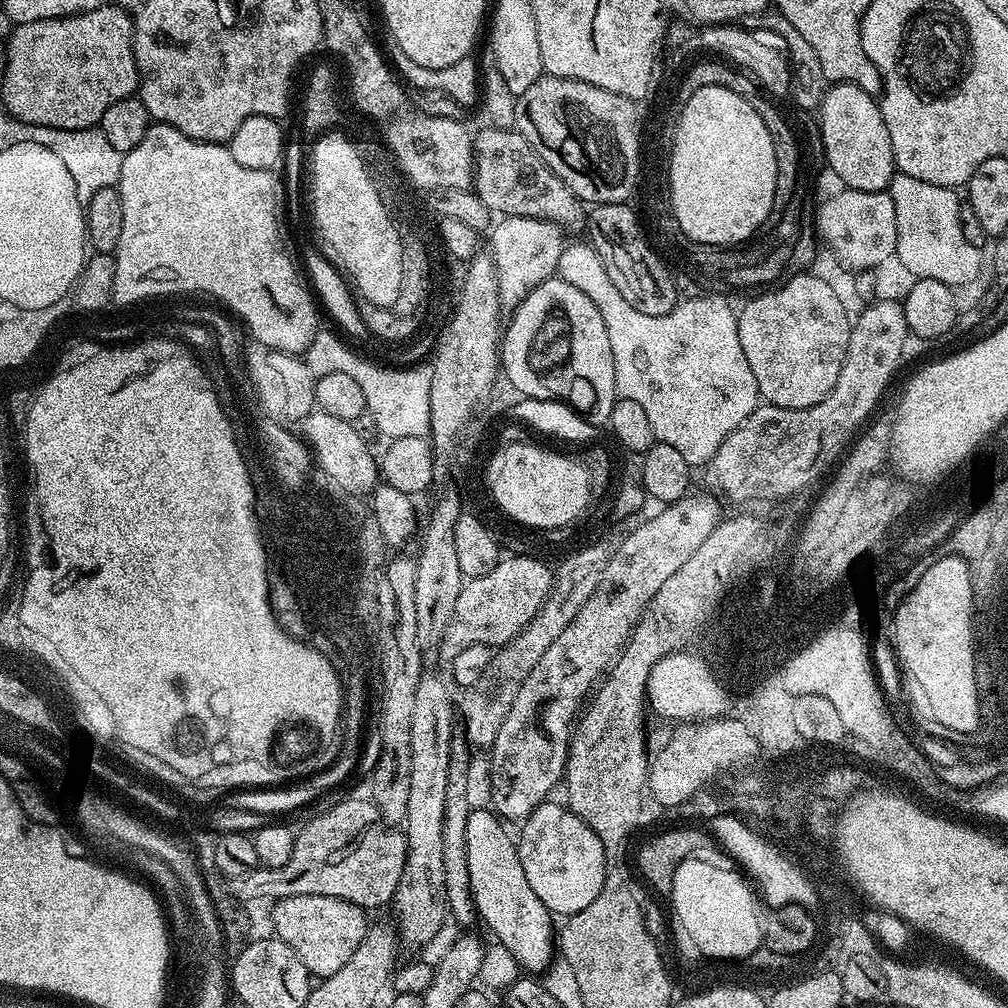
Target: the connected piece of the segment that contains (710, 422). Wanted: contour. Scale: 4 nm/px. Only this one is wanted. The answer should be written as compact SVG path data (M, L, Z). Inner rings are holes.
M565 243L562 258L558 258L556 276L570 282L570 286L578 286L578 290L582 290L582 294L598 306L598 314L602 314L606 322L606 334L610 334L610 346L614 350L617 397L642 406L652 435L659 443L674 446L674 450L678 450L688 464L707 465L718 446L722 446L724 439L762 400L758 382L754 382L754 370L750 370L750 362L746 362L746 354L742 354L742 342L738 342L737 309L732 309L720 296L692 296L689 300L681 299L661 316L642 314L642 310L634 310L634 306L618 294L591 243L583 243Z

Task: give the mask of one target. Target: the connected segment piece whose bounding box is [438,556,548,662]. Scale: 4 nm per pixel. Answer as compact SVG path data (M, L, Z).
M508 556L507 564L501 560L490 570L481 576L473 576L465 579L460 586L458 602L454 606L451 620L448 621L448 628L443 632L438 641L438 653L444 662L450 662L456 654L475 644L489 646L503 646L509 644L523 630L526 619L532 615L544 595L544 589L548 587L548 572L540 565L532 561L511 560Z

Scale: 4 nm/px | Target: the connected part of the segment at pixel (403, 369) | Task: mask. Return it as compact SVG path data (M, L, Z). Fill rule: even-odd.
M324 330L317 331L302 359L310 374L315 377L324 372L350 374L350 378L362 386L362 394L366 394L367 412L374 418L376 431L381 437L397 440L429 435L431 367L426 366L418 372L412 372L406 366L379 368L378 365L363 360L358 353L351 352L334 333Z

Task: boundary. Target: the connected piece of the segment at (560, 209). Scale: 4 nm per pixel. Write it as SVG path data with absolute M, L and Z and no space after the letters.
M485 127L474 136L474 190L488 209L501 217L525 216L551 220L561 226L574 223L580 216L581 201L568 189L566 182L546 166L524 135L511 128Z

